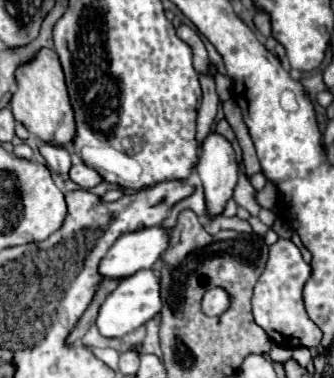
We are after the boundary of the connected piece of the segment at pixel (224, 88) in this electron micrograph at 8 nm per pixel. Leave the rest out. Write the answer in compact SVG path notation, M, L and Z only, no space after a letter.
M217 75L217 93L221 97L221 101L227 101L231 97L231 79L227 75Z

